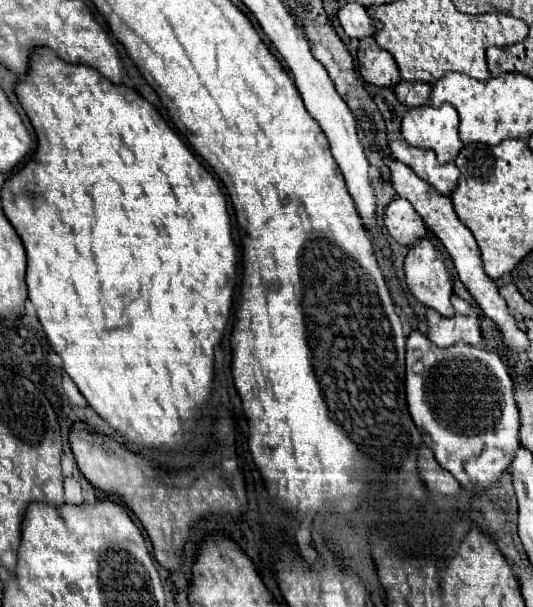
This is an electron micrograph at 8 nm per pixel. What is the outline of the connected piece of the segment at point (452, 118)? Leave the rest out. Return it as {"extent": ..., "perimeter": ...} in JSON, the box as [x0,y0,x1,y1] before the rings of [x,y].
{"extent":[401,104,463,164],"perimeter":[[[425,104],[407,110],[401,122],[401,136],[411,146],[433,150],[441,164],[455,160],[463,148],[459,140],[459,114],[449,104],[441,108]]]}

